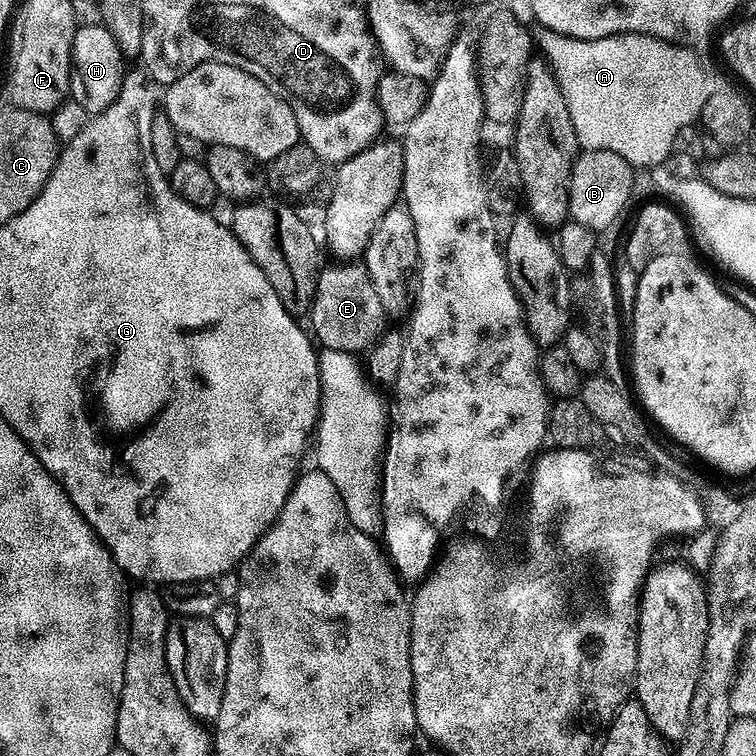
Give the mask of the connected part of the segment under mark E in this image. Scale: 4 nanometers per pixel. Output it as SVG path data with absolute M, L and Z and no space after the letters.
M336 262L321 267L316 277L316 293L312 299L311 335L321 349L342 350L353 354L363 353L374 344L381 333L380 327L386 313L378 294L374 294L374 286L370 282L370 274L362 262Z

